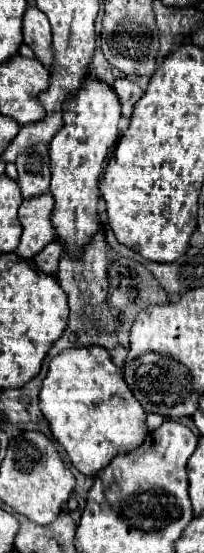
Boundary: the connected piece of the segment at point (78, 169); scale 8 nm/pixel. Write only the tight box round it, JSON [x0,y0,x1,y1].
[50,76,120,254]

